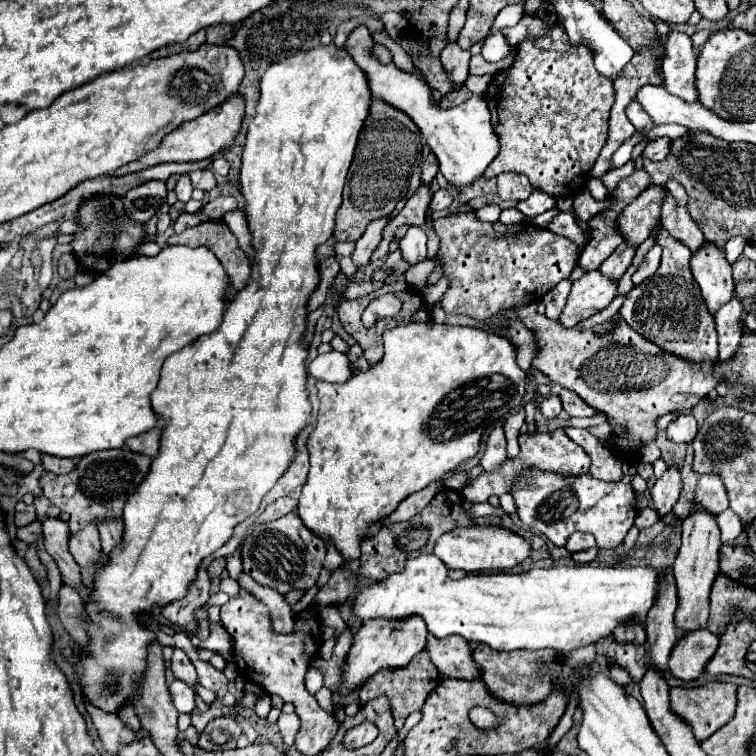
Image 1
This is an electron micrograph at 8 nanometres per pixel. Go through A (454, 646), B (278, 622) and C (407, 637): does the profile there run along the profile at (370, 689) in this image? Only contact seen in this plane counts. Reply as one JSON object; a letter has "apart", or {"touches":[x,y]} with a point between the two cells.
{"A":{"touches":[433,663]},"B":"apart","C":{"touches":[392,668]}}

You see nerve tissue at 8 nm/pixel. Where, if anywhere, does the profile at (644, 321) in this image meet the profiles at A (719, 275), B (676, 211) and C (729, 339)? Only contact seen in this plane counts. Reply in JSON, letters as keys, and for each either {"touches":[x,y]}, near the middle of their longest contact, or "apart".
{"A":{"touches":[698,286]},"B":{"touches":[677,238]},"C":{"touches":[717,336]}}

